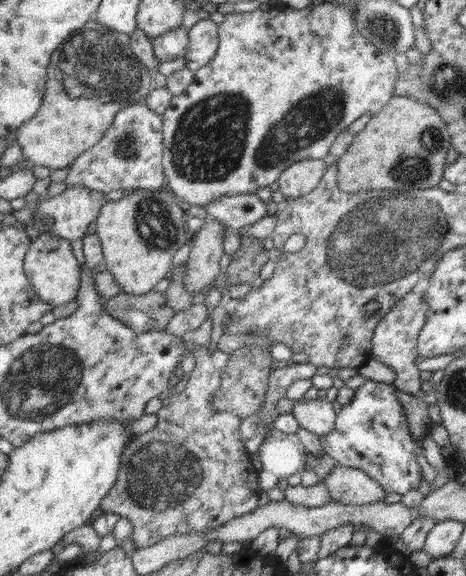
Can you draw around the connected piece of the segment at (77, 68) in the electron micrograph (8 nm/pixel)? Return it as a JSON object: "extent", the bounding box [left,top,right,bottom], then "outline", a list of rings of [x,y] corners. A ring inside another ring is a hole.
{"extent":[16,19,152,168],"outline":[[[94,19],[54,52],[45,101],[38,114],[16,131],[23,156],[32,165],[69,168],[104,138],[120,110],[146,100],[152,78],[130,48],[130,39]]]}

